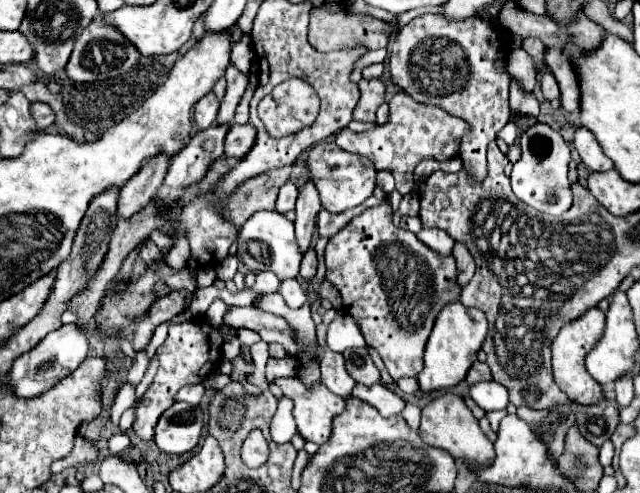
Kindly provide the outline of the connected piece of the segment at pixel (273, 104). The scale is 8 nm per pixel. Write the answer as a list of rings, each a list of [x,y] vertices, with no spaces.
[[[287,80],[258,104],[258,115],[269,136],[283,138],[299,132],[317,118],[319,98],[303,80]]]

